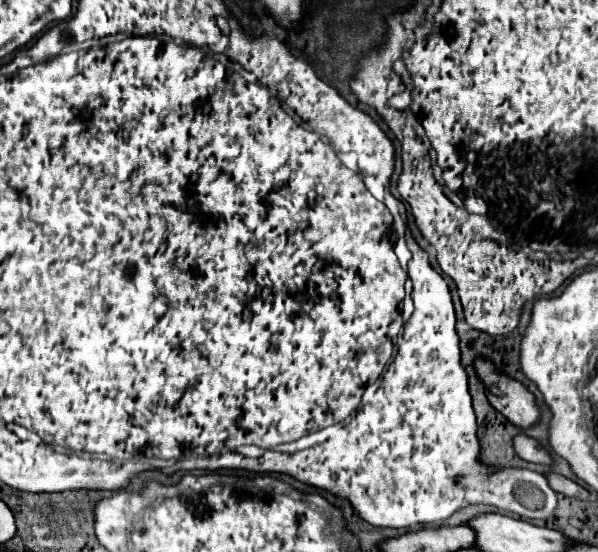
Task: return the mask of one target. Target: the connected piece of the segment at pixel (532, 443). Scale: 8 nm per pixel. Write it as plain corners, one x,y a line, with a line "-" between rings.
517,436
517,440
513,440
513,448
517,448
517,454
527,460
527,462
537,462
537,464
551,464
551,456
541,448
541,444
531,438
531,436

